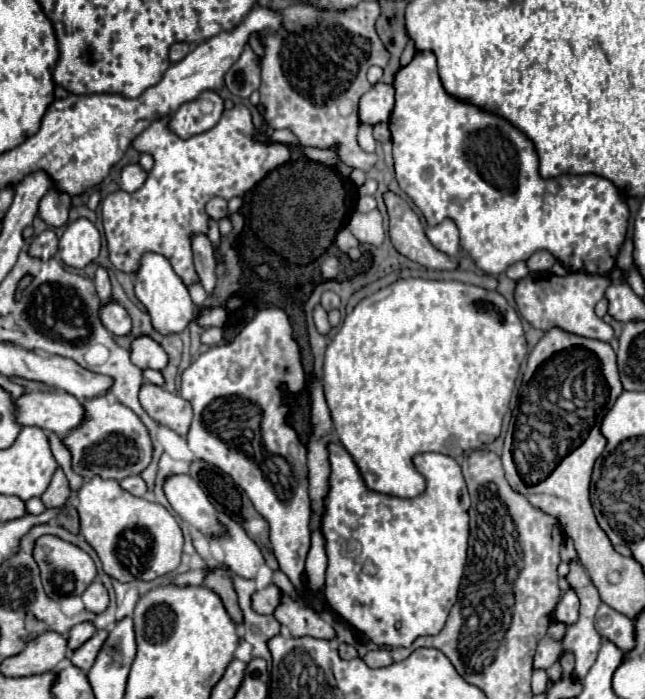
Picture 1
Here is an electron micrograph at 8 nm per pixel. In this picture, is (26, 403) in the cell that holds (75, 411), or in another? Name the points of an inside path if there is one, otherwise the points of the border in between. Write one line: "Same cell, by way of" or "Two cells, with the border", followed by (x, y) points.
Same cell, by way of (51, 405)

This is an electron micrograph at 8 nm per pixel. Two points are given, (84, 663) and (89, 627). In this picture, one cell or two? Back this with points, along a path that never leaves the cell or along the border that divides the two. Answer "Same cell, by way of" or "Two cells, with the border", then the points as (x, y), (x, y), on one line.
Two cells, with the border (69, 652), (79, 649), (79, 646), (82, 646), (87, 640), (89, 640), (89, 638), (92, 638), (97, 633), (98, 630)

